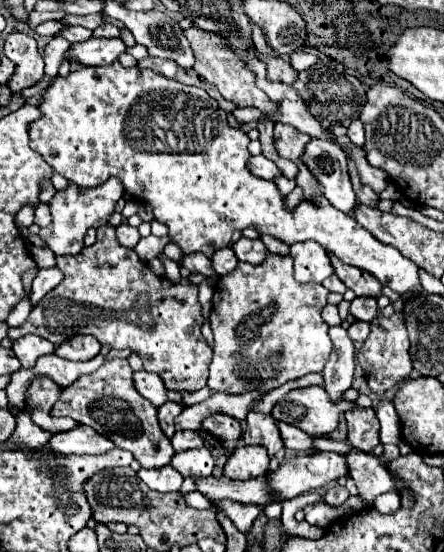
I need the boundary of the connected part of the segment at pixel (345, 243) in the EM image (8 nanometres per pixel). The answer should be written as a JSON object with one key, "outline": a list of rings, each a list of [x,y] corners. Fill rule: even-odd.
{"outline":[[[119,62],[93,68],[79,66],[79,70],[69,76],[55,76],[51,80],[41,94],[39,110],[43,116],[29,126],[31,146],[55,168],[55,172],[85,188],[99,186],[109,176],[119,178],[131,198],[153,208],[155,220],[169,228],[171,242],[175,242],[185,254],[203,252],[211,258],[215,250],[231,244],[235,230],[255,228],[259,234],[269,234],[289,246],[315,240],[345,264],[371,272],[383,286],[389,286],[399,294],[409,290],[423,292],[415,262],[403,258],[397,248],[381,244],[353,216],[335,210],[331,204],[315,206],[309,200],[301,200],[297,208],[289,210],[285,206],[285,196],[279,192],[275,182],[251,174],[247,168],[251,158],[247,150],[251,142],[249,136],[229,126],[227,112],[223,110],[221,114],[217,100],[213,100],[203,88],[185,86],[153,70],[143,72],[137,66],[125,68]]]}

